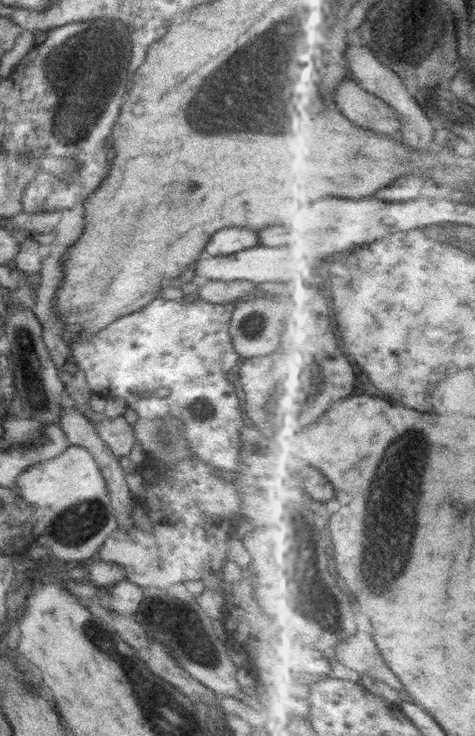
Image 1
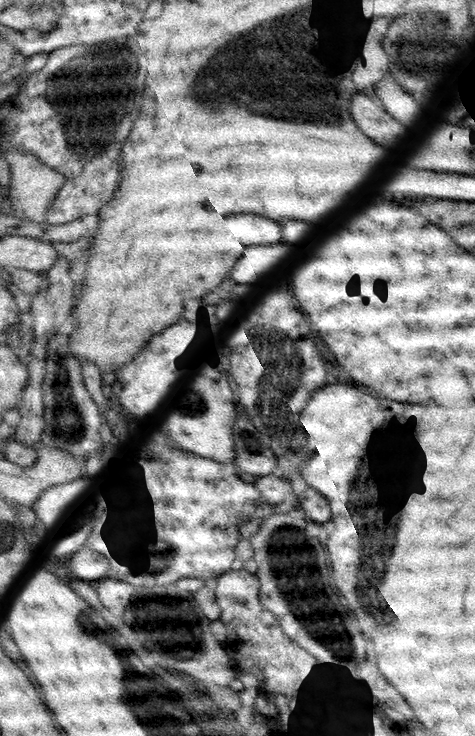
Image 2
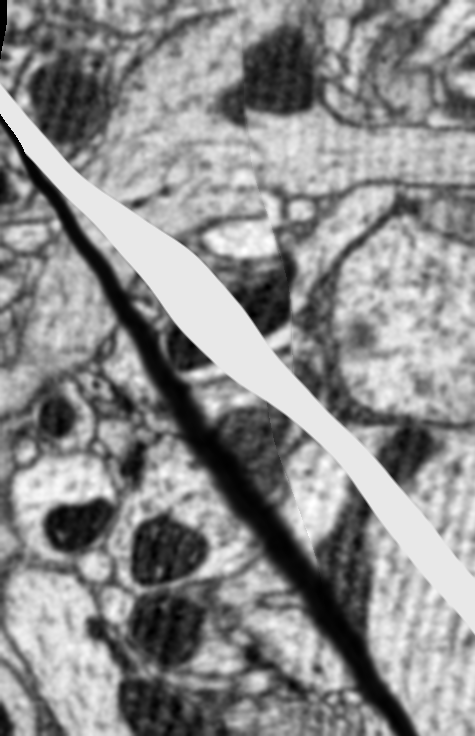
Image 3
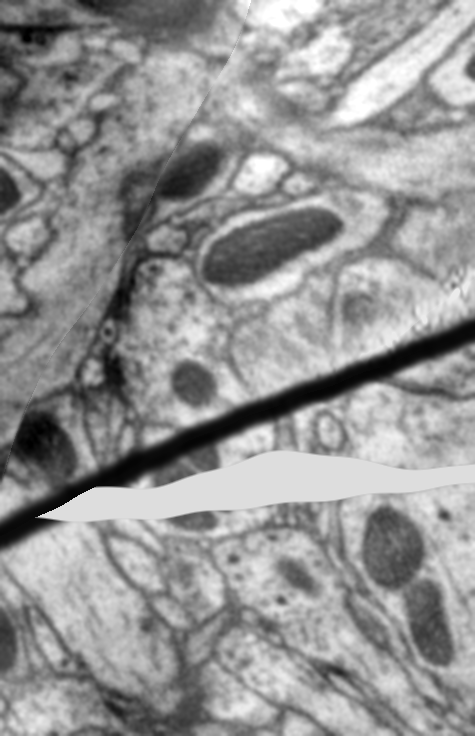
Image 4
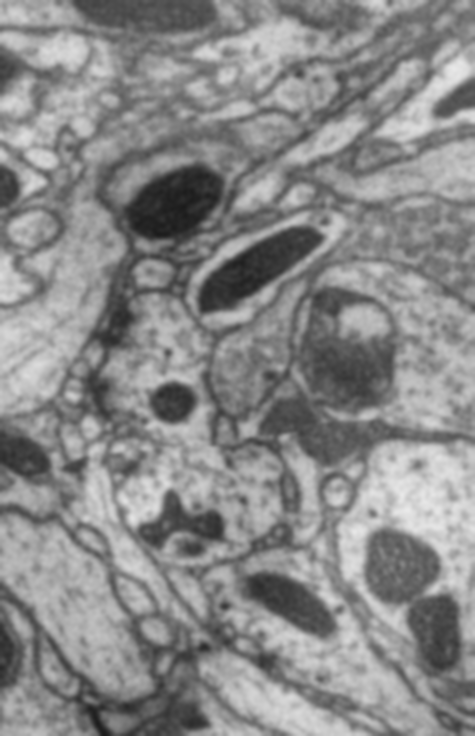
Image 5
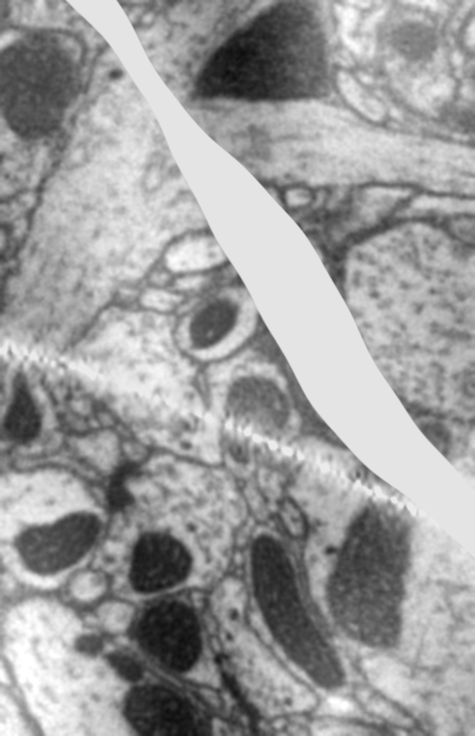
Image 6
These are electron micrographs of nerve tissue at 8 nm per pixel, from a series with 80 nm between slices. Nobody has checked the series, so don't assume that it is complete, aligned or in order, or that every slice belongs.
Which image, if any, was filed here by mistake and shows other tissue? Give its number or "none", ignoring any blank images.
none

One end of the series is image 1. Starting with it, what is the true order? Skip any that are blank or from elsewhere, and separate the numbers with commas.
1, 2, 6, 3, 4, 5

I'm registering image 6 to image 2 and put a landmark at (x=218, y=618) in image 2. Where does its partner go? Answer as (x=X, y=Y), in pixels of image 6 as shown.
(x=216, y=628)

